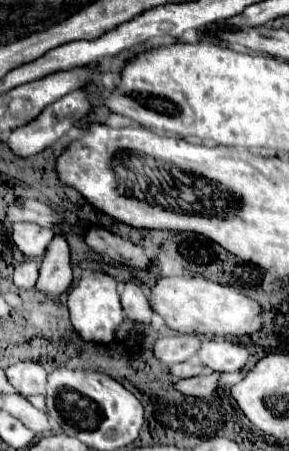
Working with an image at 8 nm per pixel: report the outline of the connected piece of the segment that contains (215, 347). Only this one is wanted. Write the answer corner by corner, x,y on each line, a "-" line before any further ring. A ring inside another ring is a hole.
202,341
200,345
200,361
202,365
210,367
212,371
240,371
246,365
248,351
240,345
234,345
230,341

